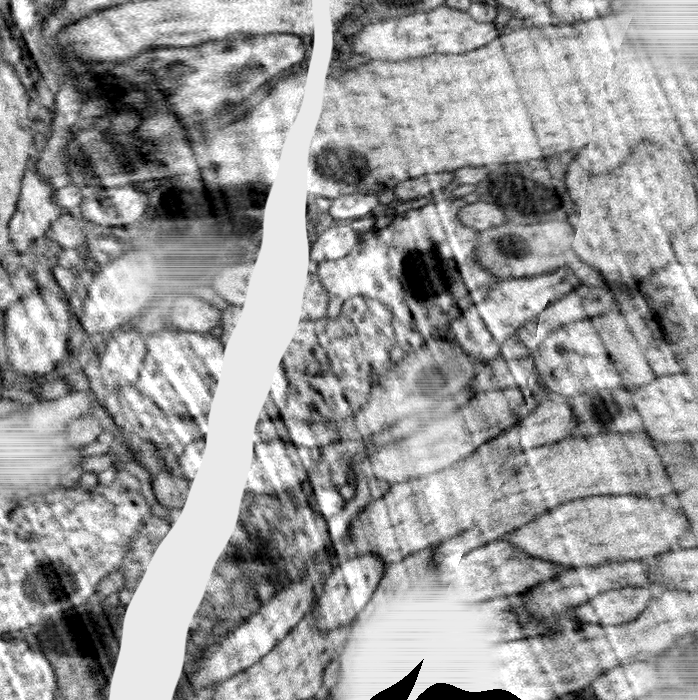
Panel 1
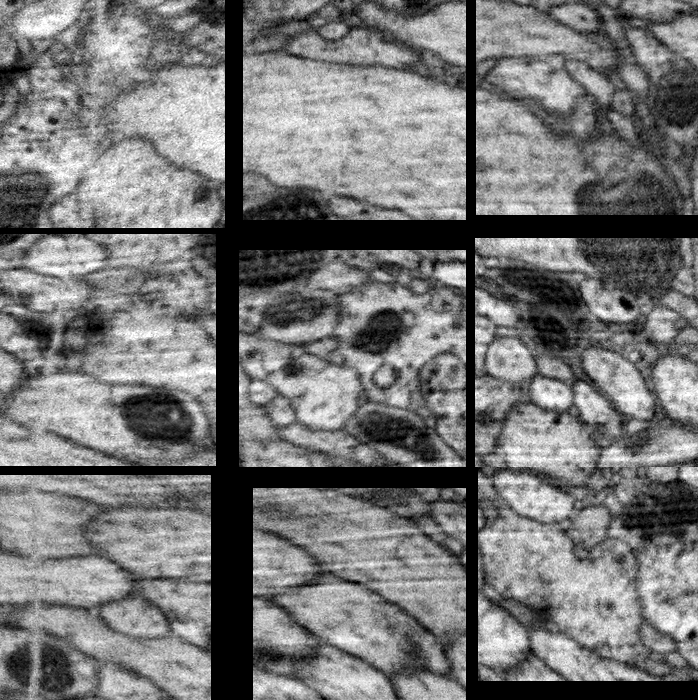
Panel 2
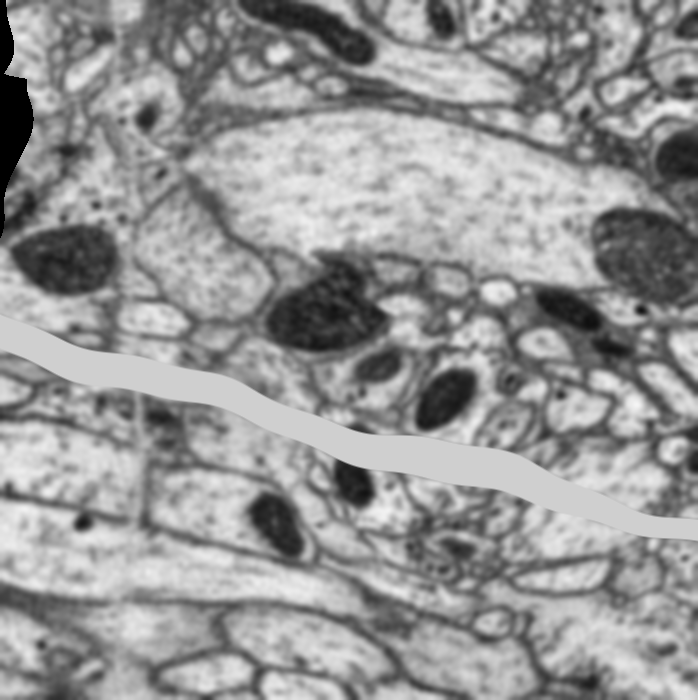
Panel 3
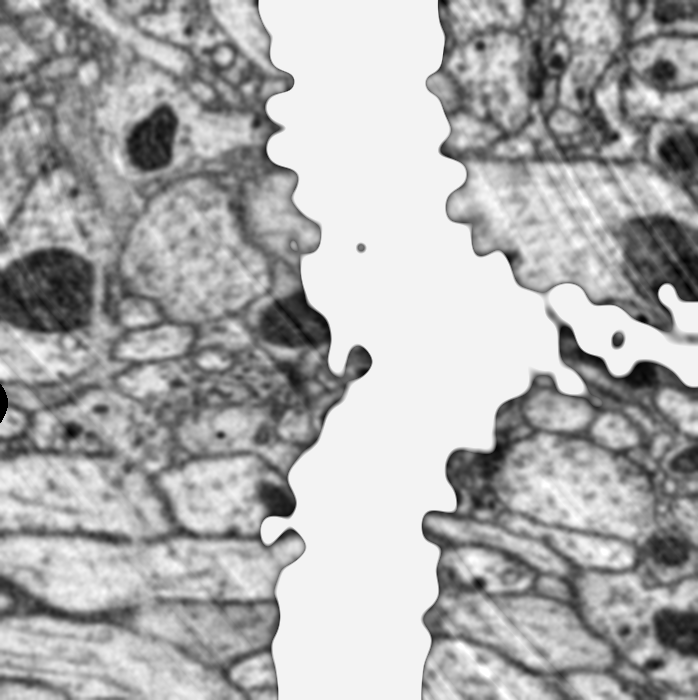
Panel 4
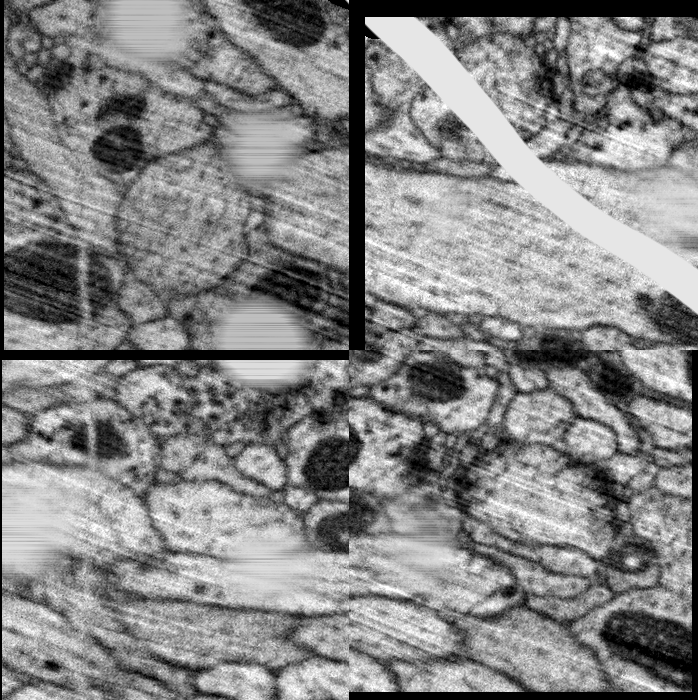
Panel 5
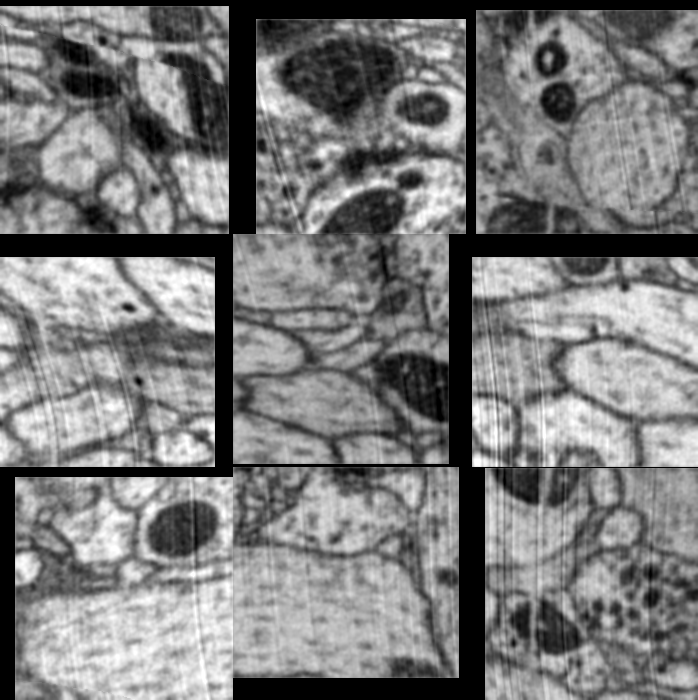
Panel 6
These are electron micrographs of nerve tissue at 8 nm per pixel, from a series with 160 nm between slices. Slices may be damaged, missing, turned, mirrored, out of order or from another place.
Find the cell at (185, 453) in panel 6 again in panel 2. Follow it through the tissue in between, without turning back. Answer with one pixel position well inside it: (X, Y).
(137, 617)

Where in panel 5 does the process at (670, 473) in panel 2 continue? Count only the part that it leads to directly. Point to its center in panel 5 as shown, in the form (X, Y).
(682, 480)

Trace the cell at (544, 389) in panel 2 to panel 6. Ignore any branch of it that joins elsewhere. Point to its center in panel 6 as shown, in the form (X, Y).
(123, 193)

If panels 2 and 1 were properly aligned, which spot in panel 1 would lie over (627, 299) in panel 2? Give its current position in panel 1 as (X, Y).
(89, 205)

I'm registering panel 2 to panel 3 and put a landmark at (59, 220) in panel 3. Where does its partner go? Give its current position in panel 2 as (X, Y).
(16, 147)

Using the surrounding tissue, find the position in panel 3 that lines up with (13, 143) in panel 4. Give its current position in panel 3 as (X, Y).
(36, 137)

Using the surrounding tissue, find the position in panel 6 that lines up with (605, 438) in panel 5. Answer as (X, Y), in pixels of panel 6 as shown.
(120, 188)

